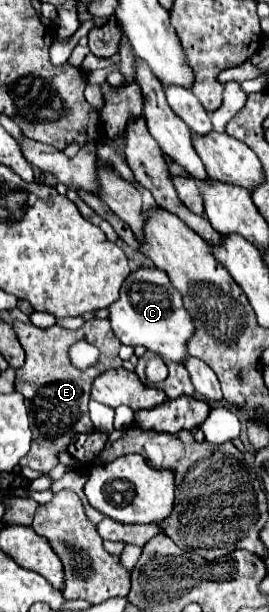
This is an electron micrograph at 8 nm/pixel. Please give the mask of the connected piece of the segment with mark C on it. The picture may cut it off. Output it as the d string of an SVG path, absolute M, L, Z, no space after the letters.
M139 267L129 273L121 285L121 297L109 307L109 321L113 333L123 345L143 345L163 359L179 363L183 363L183 355L187 355L185 343L191 331L195 331L191 317L181 303L181 295L175 291L175 287L171 287L167 275L157 267Z

